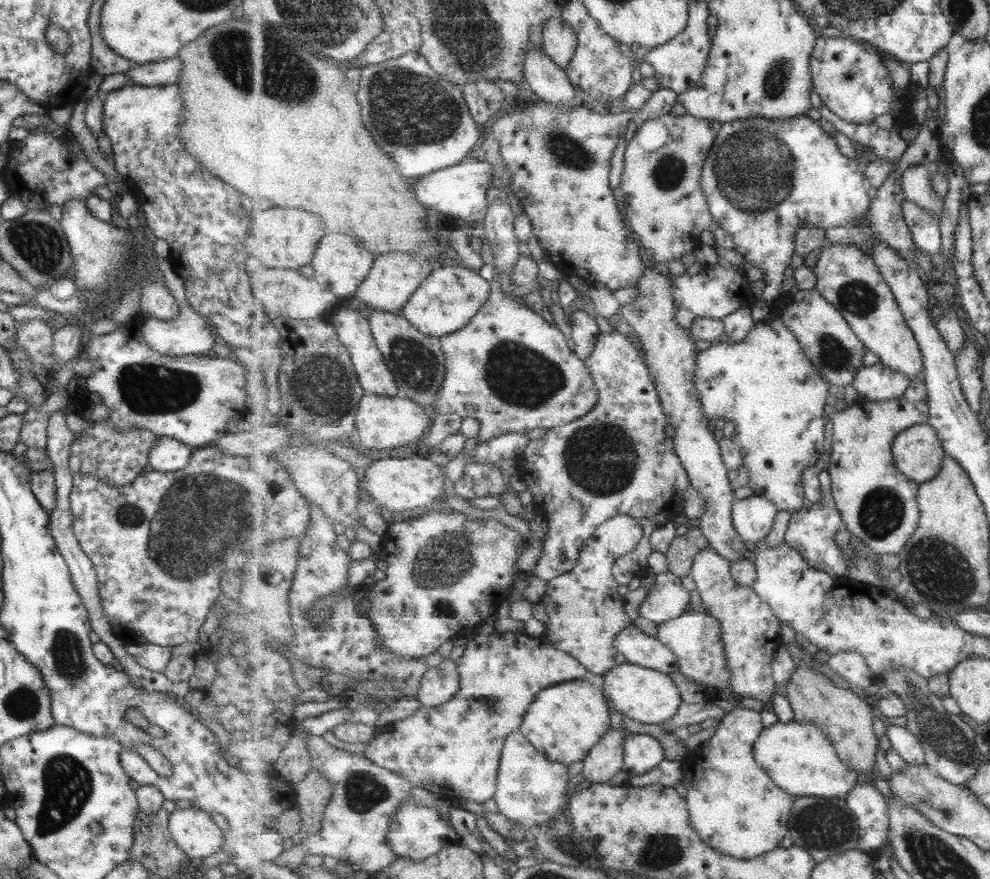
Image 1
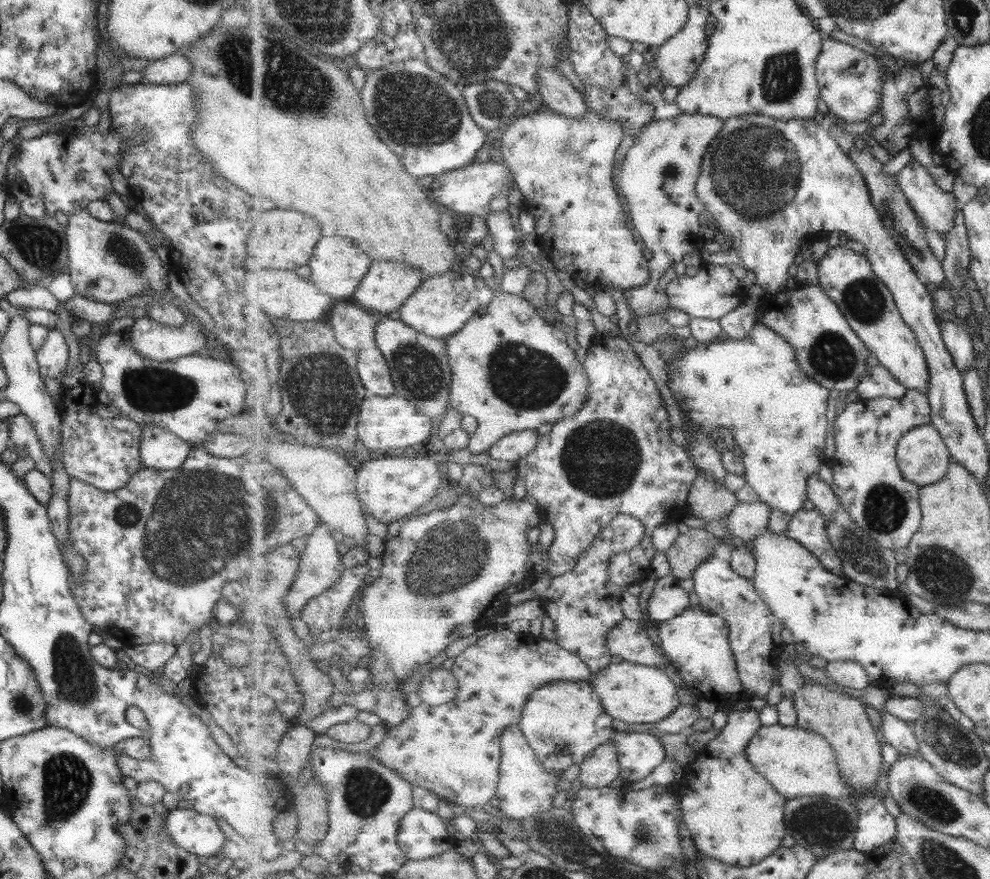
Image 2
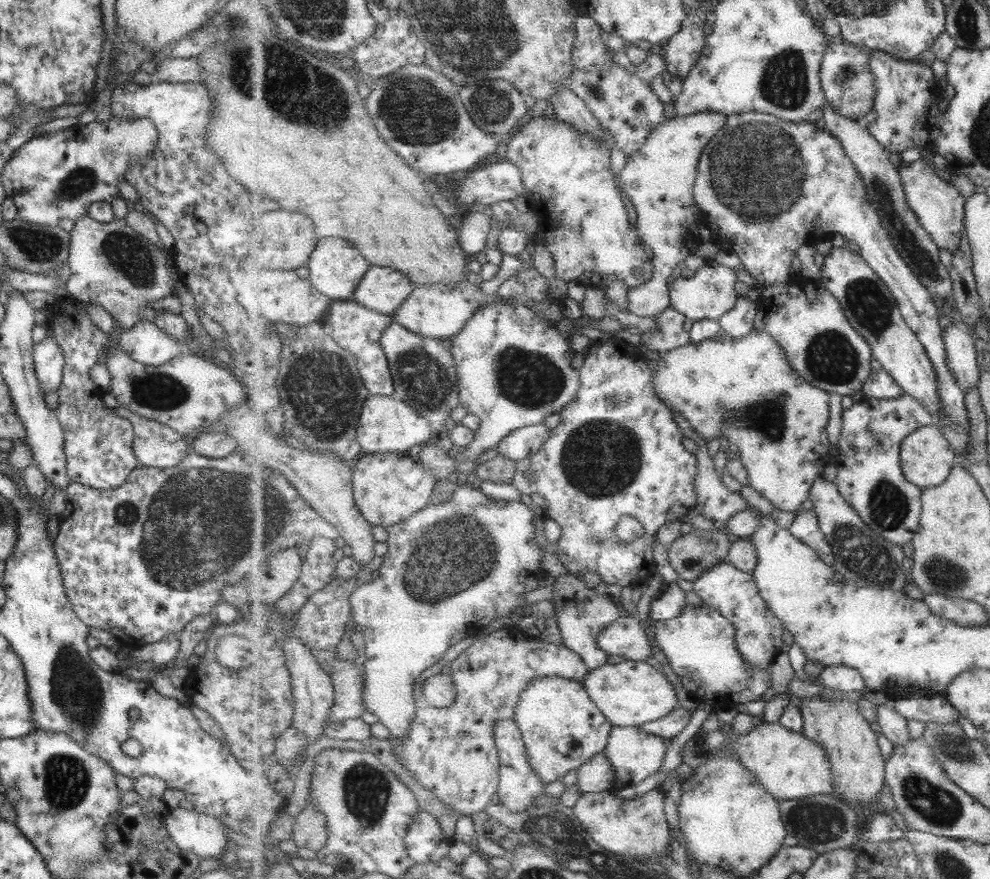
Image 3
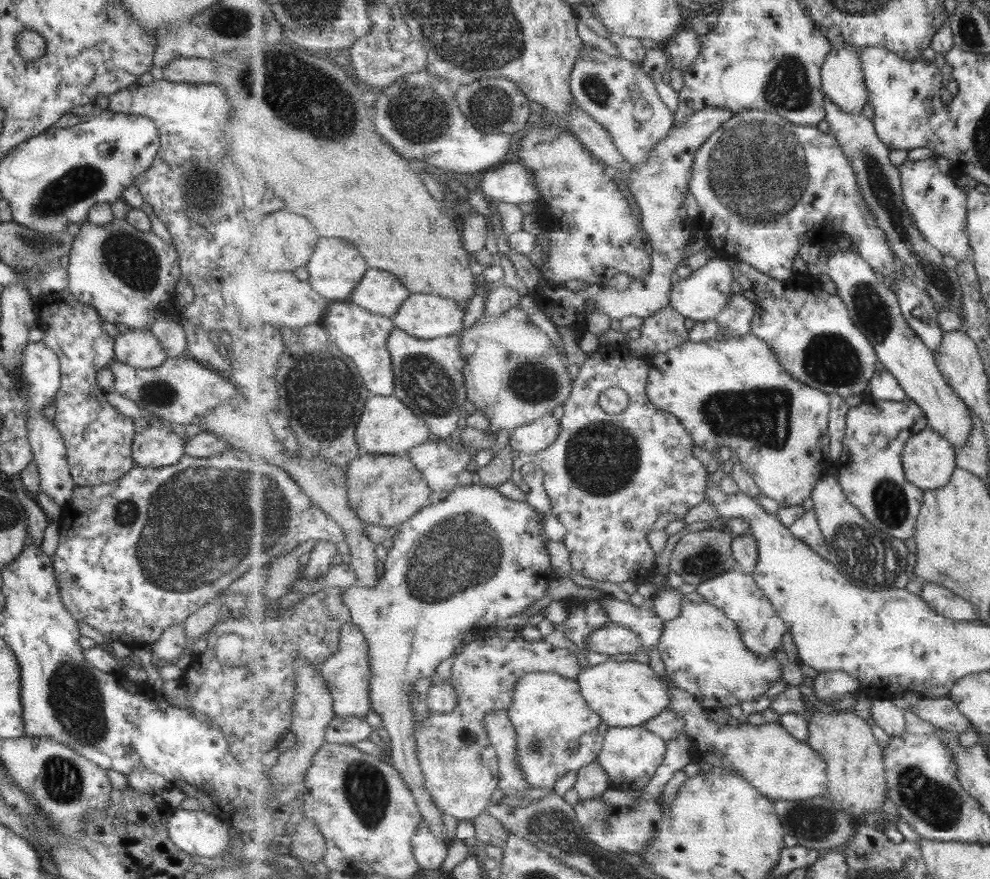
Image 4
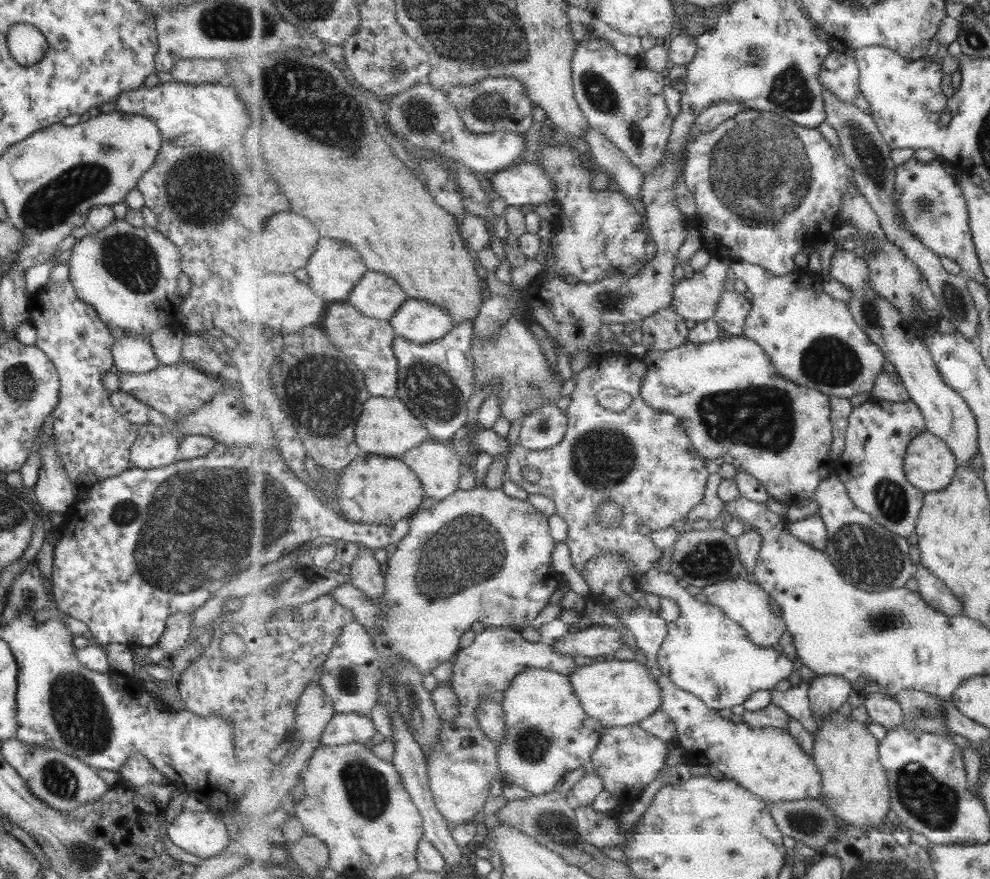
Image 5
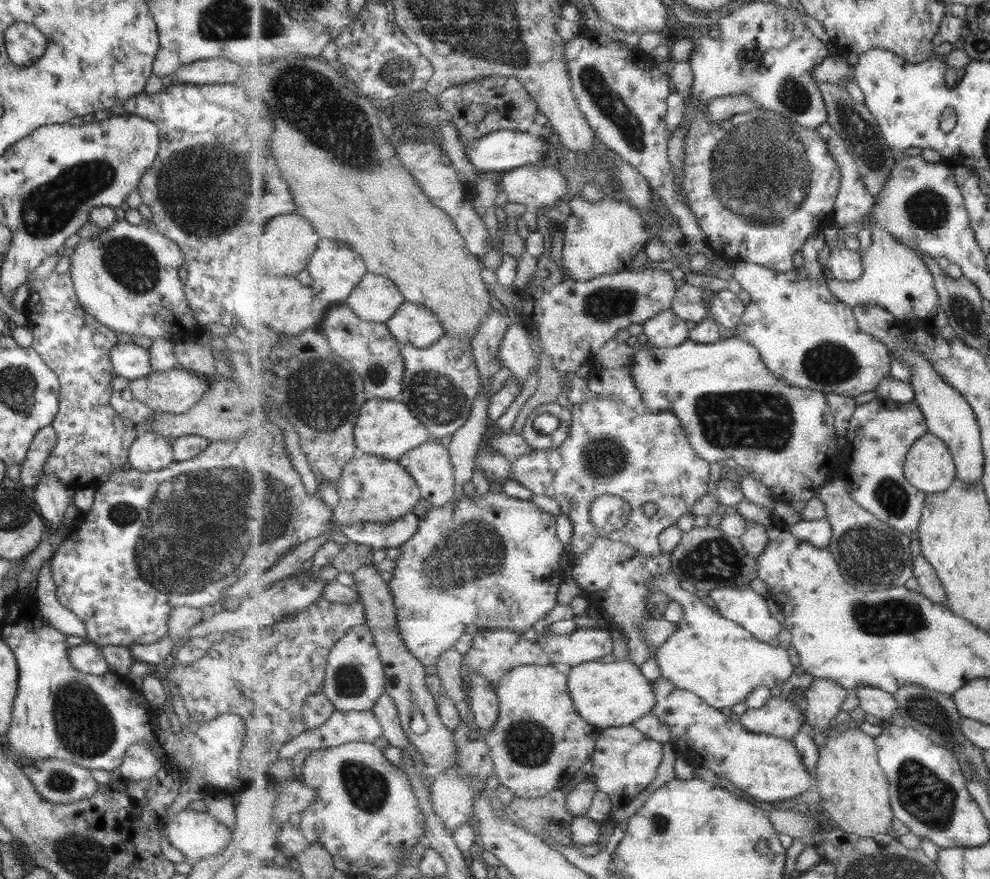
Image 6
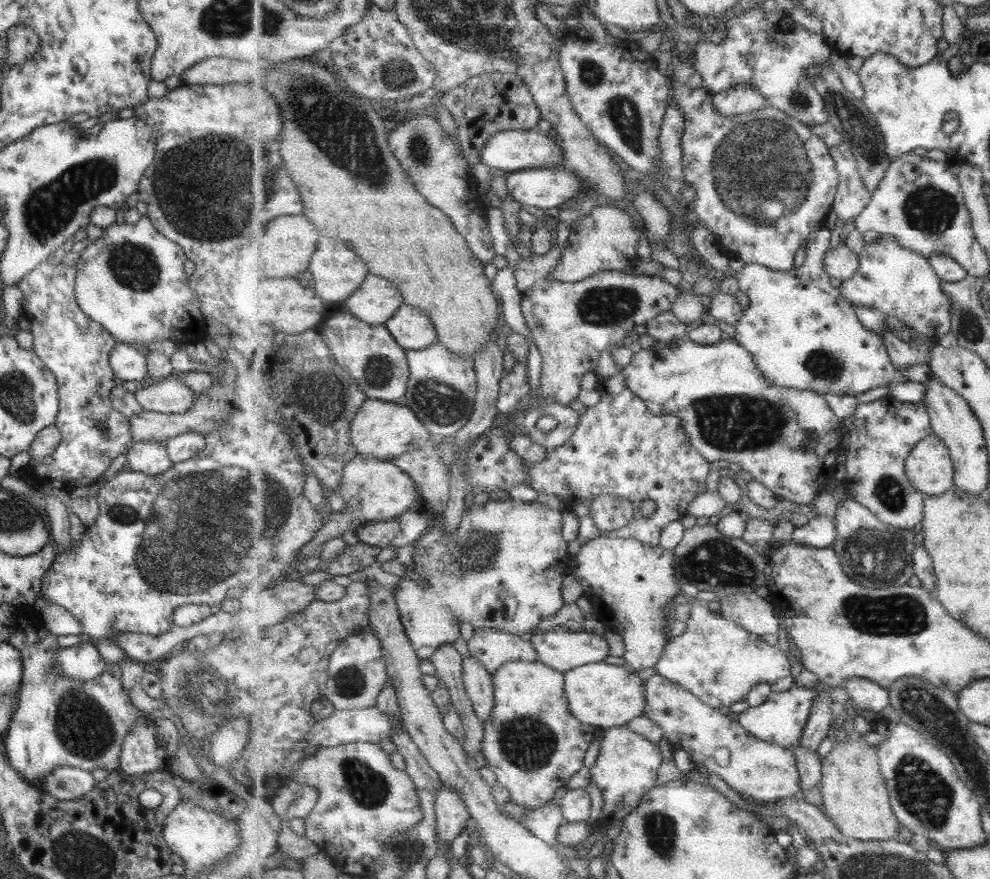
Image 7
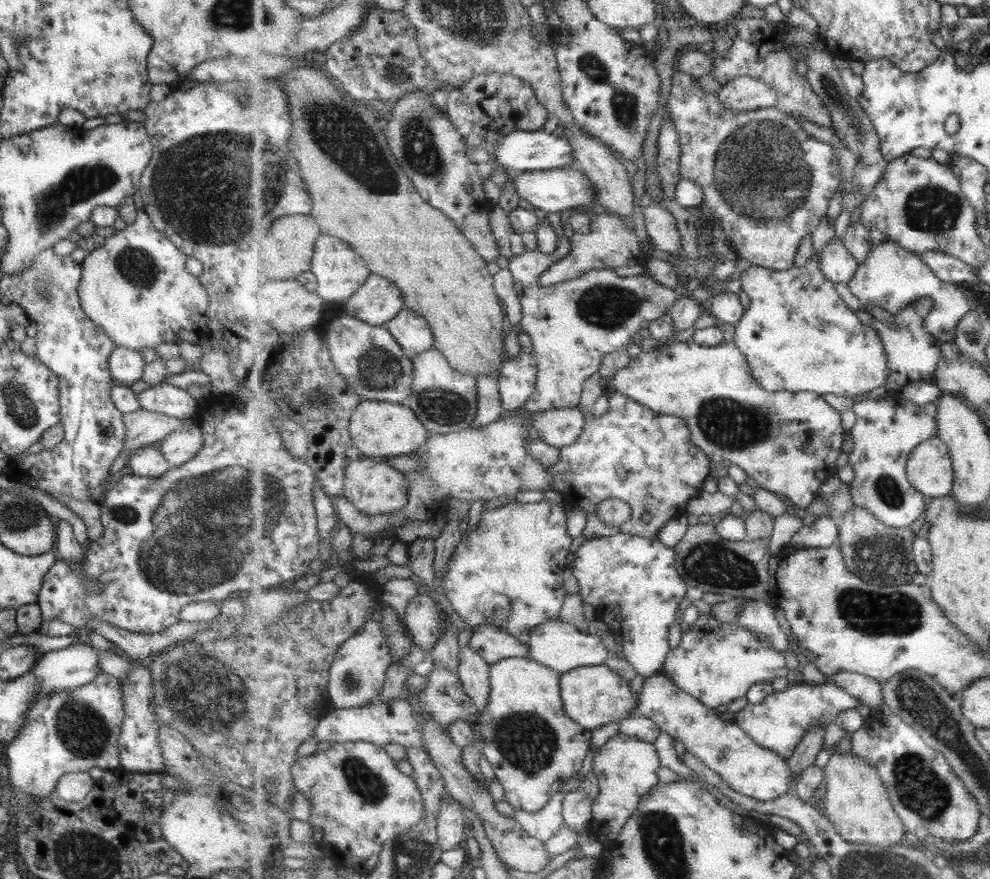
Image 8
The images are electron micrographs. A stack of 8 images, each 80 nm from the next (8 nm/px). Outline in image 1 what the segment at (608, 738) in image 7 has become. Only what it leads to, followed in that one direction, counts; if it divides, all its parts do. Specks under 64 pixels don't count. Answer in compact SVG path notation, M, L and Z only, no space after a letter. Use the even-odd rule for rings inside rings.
M628 733L624 750L624 770L628 776L639 776L653 770L662 760L663 745L650 734Z

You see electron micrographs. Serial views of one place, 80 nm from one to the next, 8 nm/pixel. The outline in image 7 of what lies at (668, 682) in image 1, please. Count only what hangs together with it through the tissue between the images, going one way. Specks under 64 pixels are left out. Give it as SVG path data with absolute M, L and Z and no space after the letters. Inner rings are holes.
M594 662L568 670L564 675L571 712L585 726L606 730L626 725L644 715L647 706L646 688L637 672L629 666Z

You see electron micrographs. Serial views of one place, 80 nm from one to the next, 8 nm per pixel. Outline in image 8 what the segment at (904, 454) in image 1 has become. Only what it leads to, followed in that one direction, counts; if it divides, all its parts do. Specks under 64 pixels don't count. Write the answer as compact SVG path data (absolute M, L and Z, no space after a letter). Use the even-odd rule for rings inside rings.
M939 436L923 441L906 468L911 484L924 495L941 498L954 490L954 464L946 442Z

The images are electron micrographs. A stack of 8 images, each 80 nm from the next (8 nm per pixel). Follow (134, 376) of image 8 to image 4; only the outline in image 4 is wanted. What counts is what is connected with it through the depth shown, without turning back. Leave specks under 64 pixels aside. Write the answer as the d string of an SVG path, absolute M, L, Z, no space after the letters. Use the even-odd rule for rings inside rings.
M129 329L125 334L118 334L114 338L113 352L117 362L142 369L153 369L167 359L165 350L150 330Z

